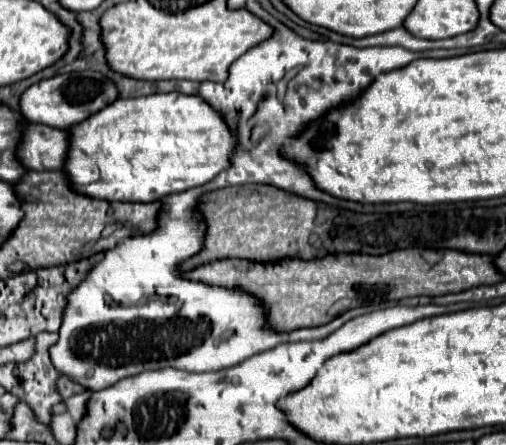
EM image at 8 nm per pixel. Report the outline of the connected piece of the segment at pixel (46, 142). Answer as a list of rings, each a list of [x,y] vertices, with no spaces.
[[[28,124],[24,142],[20,142],[20,158],[28,170],[62,170],[70,150],[68,130],[44,124]]]

